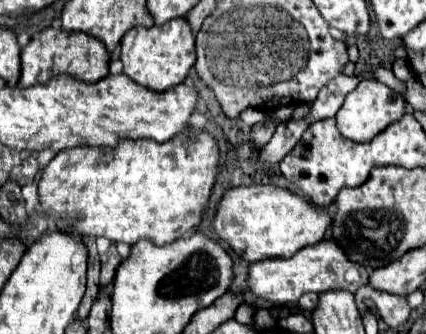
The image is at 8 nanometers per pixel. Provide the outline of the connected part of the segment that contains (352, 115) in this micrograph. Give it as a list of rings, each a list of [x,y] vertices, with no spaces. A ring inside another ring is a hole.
[[[364,80],[358,84],[356,90],[352,90],[346,96],[342,108],[336,112],[336,122],[338,122],[338,130],[344,138],[354,140],[354,142],[370,142],[388,124],[400,120],[400,116],[404,112],[406,112],[404,98],[400,94],[396,94],[392,88],[388,88],[386,84],[382,84],[378,80]]]

